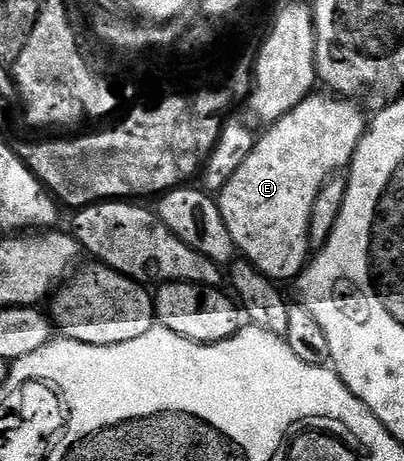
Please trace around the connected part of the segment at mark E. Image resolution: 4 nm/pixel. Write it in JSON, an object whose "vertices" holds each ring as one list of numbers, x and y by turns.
{"vertices":[[313,95,306,98,281,121,267,126,263,130,264,134,259,134,250,155,246,155,246,163,242,163,238,171,234,171,230,183,226,183,226,187,218,194,222,219,243,260,277,283,288,280,291,282,304,272,304,267,310,260,308,228,314,199,318,199,318,191,322,191,329,177,337,176,352,164,354,151,366,132,366,117,364,121,360,114,363,112,353,102,335,95,324,96,328,97]]}

